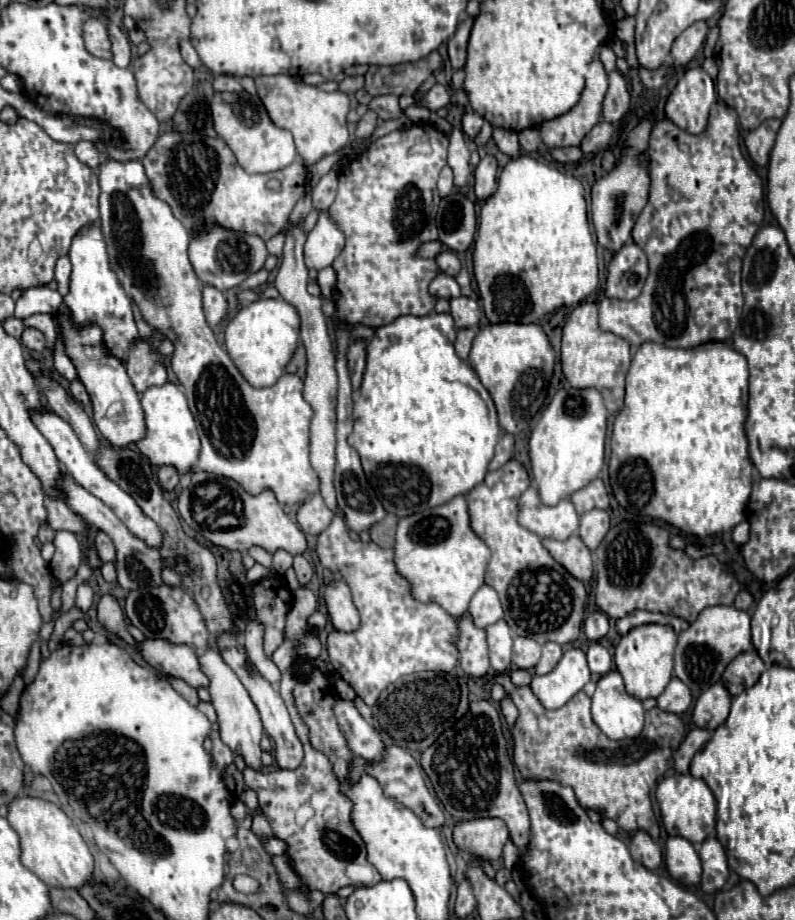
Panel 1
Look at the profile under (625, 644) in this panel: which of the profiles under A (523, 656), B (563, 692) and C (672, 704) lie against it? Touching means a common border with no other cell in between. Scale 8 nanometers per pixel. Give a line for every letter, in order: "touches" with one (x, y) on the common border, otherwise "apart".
A: apart
B: apart
C: touches (664, 687)

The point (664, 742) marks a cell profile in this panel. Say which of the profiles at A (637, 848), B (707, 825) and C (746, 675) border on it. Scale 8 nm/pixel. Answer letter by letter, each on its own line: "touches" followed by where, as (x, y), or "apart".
A: touches (647, 833)
B: touches (655, 785)
C: apart

